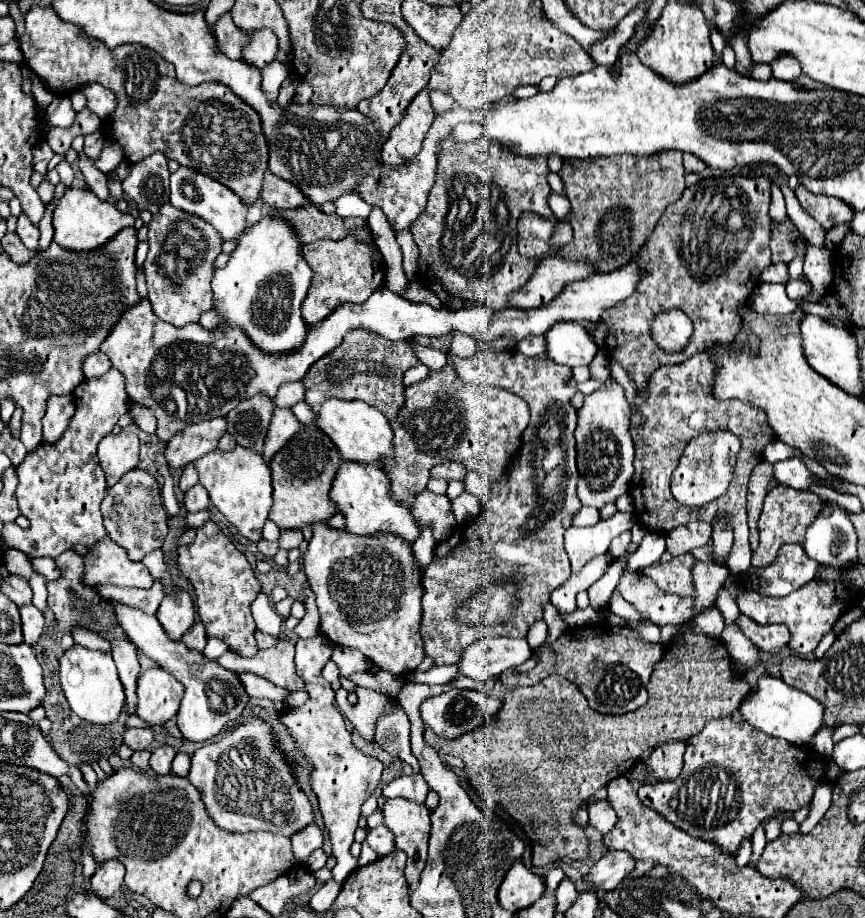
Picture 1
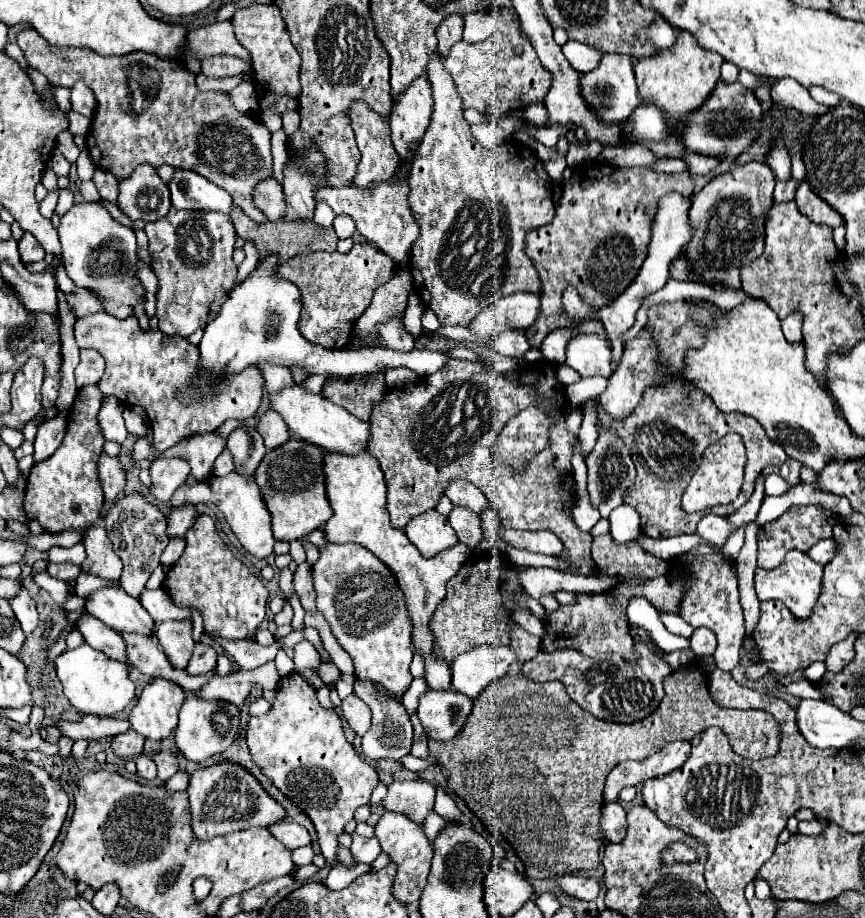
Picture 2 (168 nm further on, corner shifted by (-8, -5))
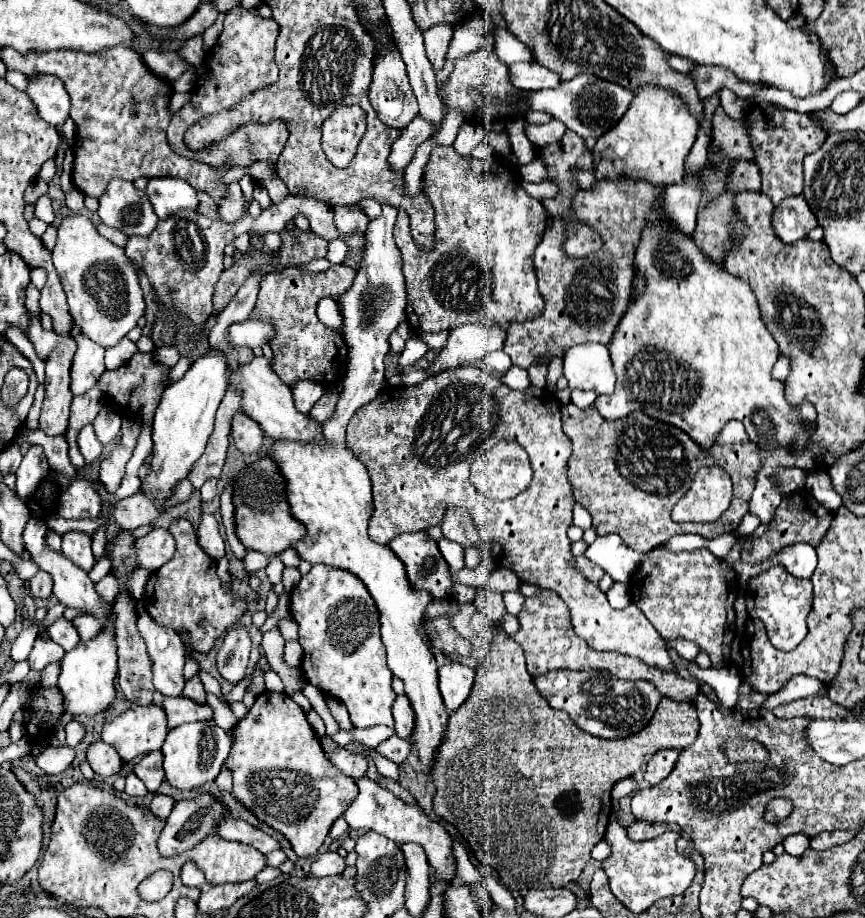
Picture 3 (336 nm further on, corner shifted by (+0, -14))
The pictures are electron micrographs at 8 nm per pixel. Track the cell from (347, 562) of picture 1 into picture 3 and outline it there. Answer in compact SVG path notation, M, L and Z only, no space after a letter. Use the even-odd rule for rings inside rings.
M317 564L301 578L289 602L289 612L299 624L299 644L305 650L301 662L303 678L321 692L343 702L355 728L371 728L377 724L393 728L393 674L387 668L387 654L379 640L375 604L371 596L367 596L363 582L355 580L349 572Z

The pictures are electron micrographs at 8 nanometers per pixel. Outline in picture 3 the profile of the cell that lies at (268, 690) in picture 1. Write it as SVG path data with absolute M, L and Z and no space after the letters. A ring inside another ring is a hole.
M185 696L177 698L165 698L161 702L161 708L167 714L167 728L177 728L187 722L197 722L197 720L211 720L213 710L209 704L195 704L193 700L187 700Z

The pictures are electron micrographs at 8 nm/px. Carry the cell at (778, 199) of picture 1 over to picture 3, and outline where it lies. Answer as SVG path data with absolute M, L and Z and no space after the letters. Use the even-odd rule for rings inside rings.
M749 104L745 110L745 124L751 138L751 148L755 152L755 162L761 168L763 188L773 204L777 206L783 198L803 192L803 158L821 148L827 138L827 132L809 116L793 110L779 108L775 104Z

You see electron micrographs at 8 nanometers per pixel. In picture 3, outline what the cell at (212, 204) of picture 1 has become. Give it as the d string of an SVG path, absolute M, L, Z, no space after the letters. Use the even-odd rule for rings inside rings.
M151 178L145 194L149 196L153 212L159 216L159 220L165 220L179 210L197 210L195 188L179 178Z

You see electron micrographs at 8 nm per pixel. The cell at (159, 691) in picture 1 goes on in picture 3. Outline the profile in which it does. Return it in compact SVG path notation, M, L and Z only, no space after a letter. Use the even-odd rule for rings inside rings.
M155 704L133 706L103 726L101 740L111 744L123 762L161 750L167 736L167 718Z

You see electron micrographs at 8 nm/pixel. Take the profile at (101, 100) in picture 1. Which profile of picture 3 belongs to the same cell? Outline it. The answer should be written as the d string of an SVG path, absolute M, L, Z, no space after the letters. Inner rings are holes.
M33 74L27 76L27 96L31 98L33 106L37 108L39 118L57 128L69 118L69 94L63 82L51 74Z

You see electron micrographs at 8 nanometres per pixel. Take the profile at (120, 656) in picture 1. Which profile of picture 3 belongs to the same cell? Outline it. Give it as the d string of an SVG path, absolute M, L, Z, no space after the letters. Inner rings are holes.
M67 618L55 620L55 622L53 622L51 626L47 626L45 630L47 630L49 638L51 638L53 642L57 642L65 652L69 652L71 648L75 648L75 644L79 642L79 634L75 632L73 624L71 624Z

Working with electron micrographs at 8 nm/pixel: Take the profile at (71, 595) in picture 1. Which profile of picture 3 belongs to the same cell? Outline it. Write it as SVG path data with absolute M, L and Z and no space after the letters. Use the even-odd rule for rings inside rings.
M37 572L29 580L29 590L33 598L49 598L51 596L51 578L45 576L45 572Z

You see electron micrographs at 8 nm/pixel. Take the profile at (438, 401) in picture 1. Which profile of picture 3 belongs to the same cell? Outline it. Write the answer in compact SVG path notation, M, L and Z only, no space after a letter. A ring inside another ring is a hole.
M459 366L459 368L455 368L455 370L441 372L439 376L431 376L431 378L423 380L423 382L417 384L417 386L409 386L409 388L403 388L403 386L401 386L401 388L399 388L399 386L385 386L383 392L379 392L379 396L377 396L371 404L365 404L363 408L359 408L359 410L353 414L353 418L351 418L349 426L347 426L347 444L349 444L349 448L353 450L353 454L367 466L369 476L371 476L371 484L373 484L373 516L371 516L371 520L369 520L369 538L371 538L371 540L375 540L377 544L387 544L391 538L395 538L395 536L399 536L399 534L405 534L405 532L421 532L421 530L427 530L427 528L431 528L431 526L439 526L439 524L443 522L443 516L445 516L447 508L465 508L467 514L471 516L471 520L473 520L473 524L475 524L475 528L477 528L481 540L485 540L487 544L491 544L497 564L503 566L503 568L513 570L523 582L529 582L529 584L535 584L535 586L541 586L541 588L555 590L555 592L561 596L561 600L567 604L567 608L569 608L571 626L573 626L575 634L577 634L579 638L583 638L591 648L595 648L595 650L611 650L611 652L619 652L619 654L625 654L625 656L633 656L633 658L643 660L643 662L649 664L649 666L657 666L657 668L667 670L667 672L673 670L673 664L671 664L669 654L667 654L667 642L659 636L659 632L651 626L651 622L643 616L643 612L639 612L639 608L635 608L635 604L629 604L629 606L623 608L623 610L611 608L609 602L607 602L607 598L605 598L605 594L599 590L599 586L593 584L593 582L589 582L581 572L573 570L573 566L571 566L573 556L571 556L571 542L569 542L569 538L567 538L567 528L571 526L571 510L573 510L575 500L571 500L571 484L567 484L567 460L569 460L569 456L571 456L572 444L571 440L569 440L569 438L563 434L563 430L561 430L561 404L559 404L559 400L555 398L555 394L553 394L553 398L551 398L551 394L549 394L547 390L539 390L539 388L529 388L529 390L523 390L523 392L511 390L511 388L505 386L497 376L487 374L487 372L481 370L479 366ZM499 440L516 440L527 452L533 470L533 477L529 488L527 488L525 492L517 494L515 498L511 498L511 500L501 500L501 502L499 502L499 500L491 500L491 498L483 496L481 492L477 492L475 486L473 486L471 480L469 480L469 468L471 468L471 462L475 460L475 456L479 456L479 452L489 450L489 448L491 448L495 442L499 442Z

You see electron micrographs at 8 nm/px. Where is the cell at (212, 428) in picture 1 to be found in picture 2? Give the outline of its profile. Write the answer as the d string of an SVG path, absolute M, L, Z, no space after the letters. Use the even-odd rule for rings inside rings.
M171 457L171 459L155 459L151 465L153 475L153 487L151 493L157 501L169 501L175 489L185 483L189 475L189 463L183 457Z

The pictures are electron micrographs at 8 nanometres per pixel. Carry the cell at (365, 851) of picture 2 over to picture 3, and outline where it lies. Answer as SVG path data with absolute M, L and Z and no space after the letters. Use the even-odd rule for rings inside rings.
M325 852L319 854L311 864L311 876L325 878L325 876L337 876L345 870L345 862L337 852Z

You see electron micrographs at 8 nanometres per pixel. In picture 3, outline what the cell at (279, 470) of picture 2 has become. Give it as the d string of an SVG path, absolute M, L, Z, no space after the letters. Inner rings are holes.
M261 458L245 466L233 482L233 506L235 506L235 532L239 542L247 550L273 556L289 548L303 538L303 526L291 520L287 500L283 496L283 476L271 458Z

